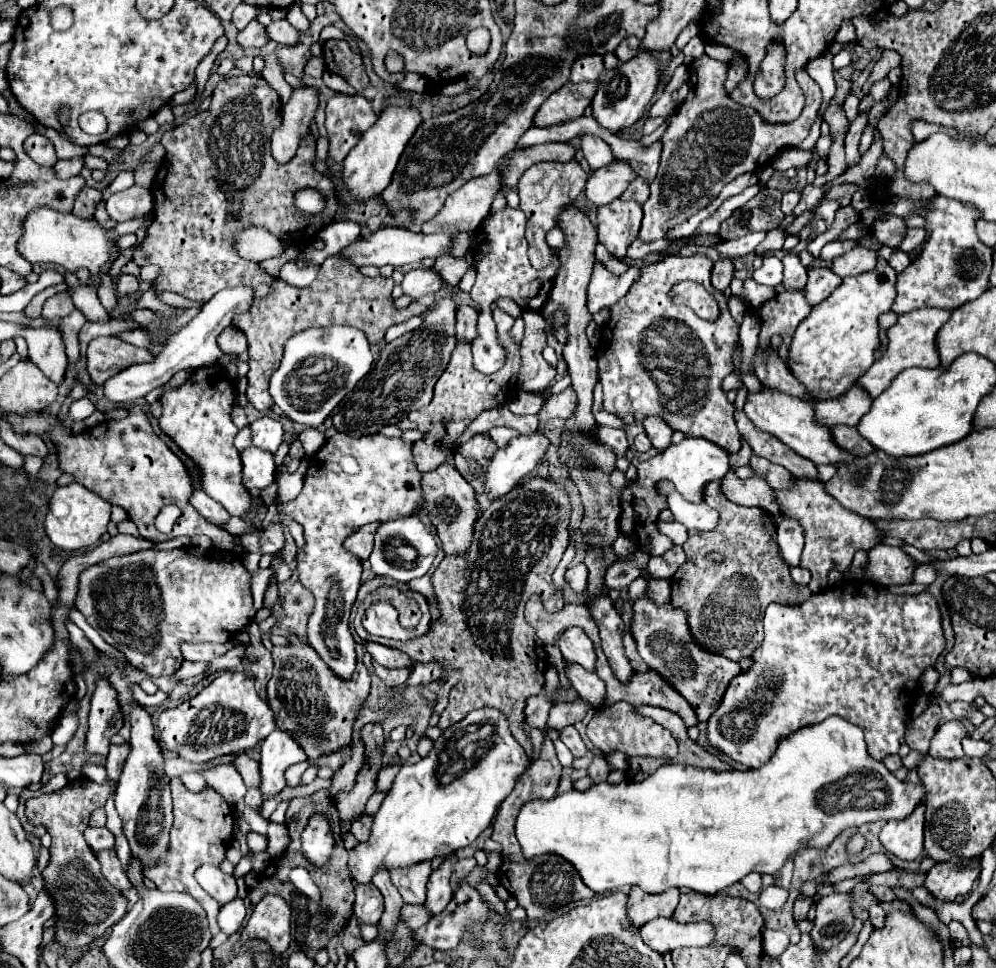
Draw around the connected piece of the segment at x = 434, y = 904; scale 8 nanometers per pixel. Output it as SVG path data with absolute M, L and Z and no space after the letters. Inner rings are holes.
M450 853L448 857L444 857L444 863L430 875L428 881L428 899L426 899L426 907L430 913L438 915L446 909L446 905L452 899L452 887L450 887L450 875L454 865L458 863L456 853Z

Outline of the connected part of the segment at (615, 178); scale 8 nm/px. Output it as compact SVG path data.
M616 161L610 169L598 169L588 177L586 183L586 199L596 207L608 205L618 199L626 187L636 179L632 167L628 163Z

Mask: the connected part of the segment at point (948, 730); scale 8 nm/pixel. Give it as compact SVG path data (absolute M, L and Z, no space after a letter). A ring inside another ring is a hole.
M946 721L936 731L934 739L930 741L928 755L936 759L958 759L964 757L962 739L966 737L966 729L962 721Z

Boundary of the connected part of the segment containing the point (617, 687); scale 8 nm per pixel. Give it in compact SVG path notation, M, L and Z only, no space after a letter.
M600 649L600 677L602 677L602 681L606 683L606 705L612 705L612 703L616 703L616 701L626 701L626 703L630 703L630 705L634 705L634 707L636 707L636 705L656 705L656 707L664 707L664 709L670 709L670 711L678 713L678 715L684 719L686 727L698 725L694 707L692 707L660 673L656 673L654 669L650 669L648 673L634 673L628 683L620 683L620 681L616 679L616 675L614 675L610 663L608 663L608 657L606 657L604 651Z

